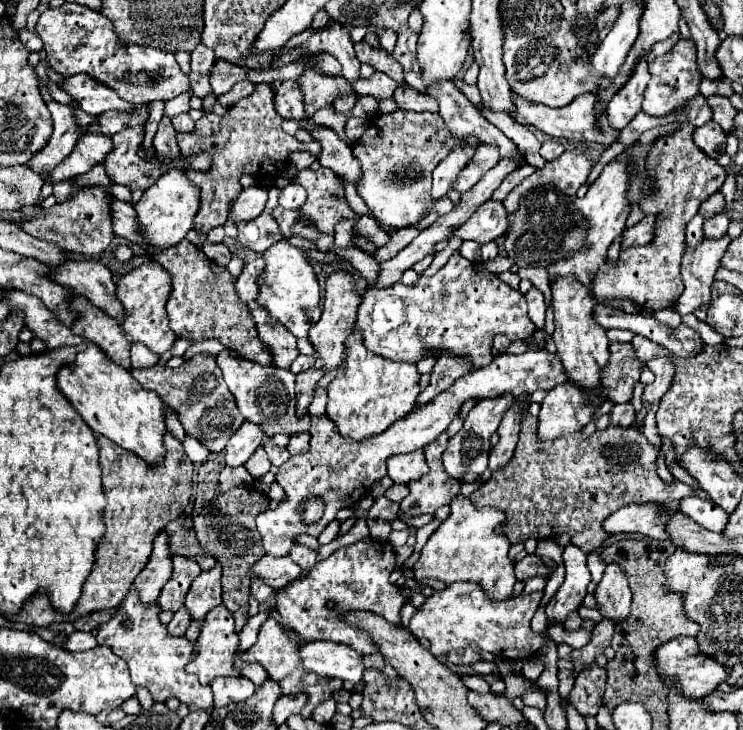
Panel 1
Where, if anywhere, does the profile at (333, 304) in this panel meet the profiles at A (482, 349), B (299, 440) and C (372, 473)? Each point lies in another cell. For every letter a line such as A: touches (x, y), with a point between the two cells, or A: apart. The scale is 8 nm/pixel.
A: touches (357, 313)
B: apart
C: apart

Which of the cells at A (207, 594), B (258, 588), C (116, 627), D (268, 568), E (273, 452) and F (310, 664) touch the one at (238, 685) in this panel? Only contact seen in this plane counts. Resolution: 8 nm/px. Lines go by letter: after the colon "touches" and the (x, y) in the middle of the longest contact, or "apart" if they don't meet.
A: apart
B: apart
C: touches (212, 696)
D: apart
E: apart
F: apart

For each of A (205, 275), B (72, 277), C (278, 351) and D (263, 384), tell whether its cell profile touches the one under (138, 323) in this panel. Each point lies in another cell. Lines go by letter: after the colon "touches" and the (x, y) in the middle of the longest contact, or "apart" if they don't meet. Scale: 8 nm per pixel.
A: touches (169, 296)
B: touches (121, 304)
C: apart
D: apart

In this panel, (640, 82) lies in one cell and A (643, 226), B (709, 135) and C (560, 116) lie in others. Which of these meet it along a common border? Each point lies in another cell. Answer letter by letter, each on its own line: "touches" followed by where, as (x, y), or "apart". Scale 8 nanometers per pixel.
A: apart
B: apart
C: touches (609, 124)

